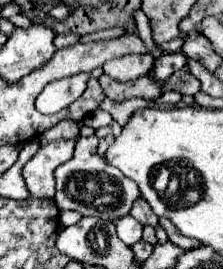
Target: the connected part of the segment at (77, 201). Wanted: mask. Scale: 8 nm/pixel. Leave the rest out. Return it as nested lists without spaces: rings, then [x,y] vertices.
[[[96,136],[78,138],[74,158],[56,170],[54,200],[60,210],[76,210],[82,216],[96,216],[102,220],[116,222],[118,218],[122,218],[130,212],[134,200],[140,196],[140,190],[134,180],[126,178],[114,166],[108,166],[108,162],[96,152],[96,148],[98,148]]]

